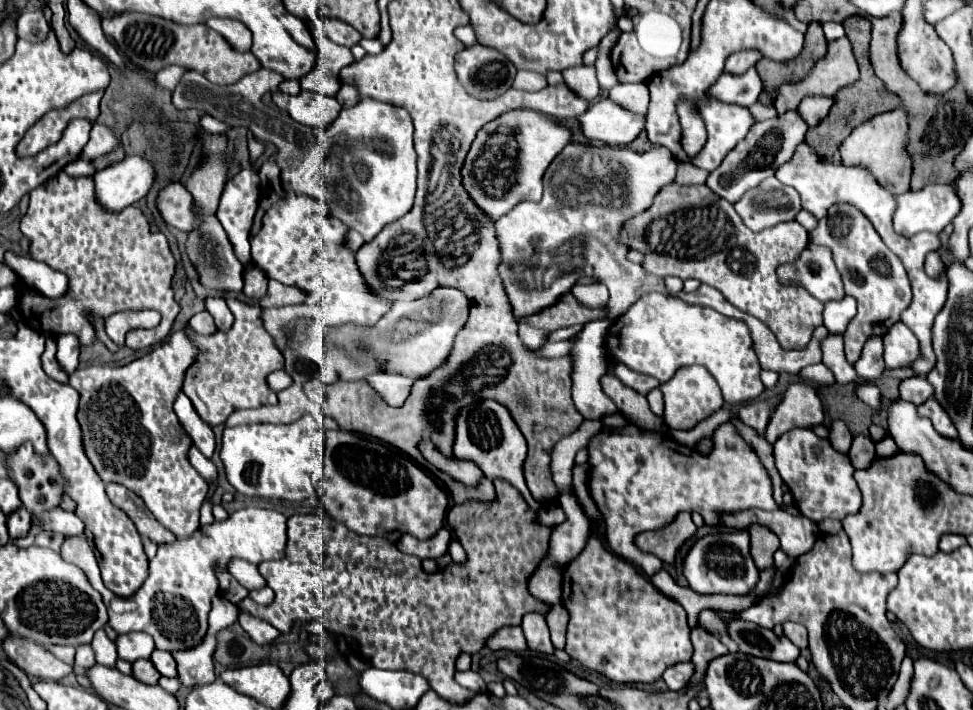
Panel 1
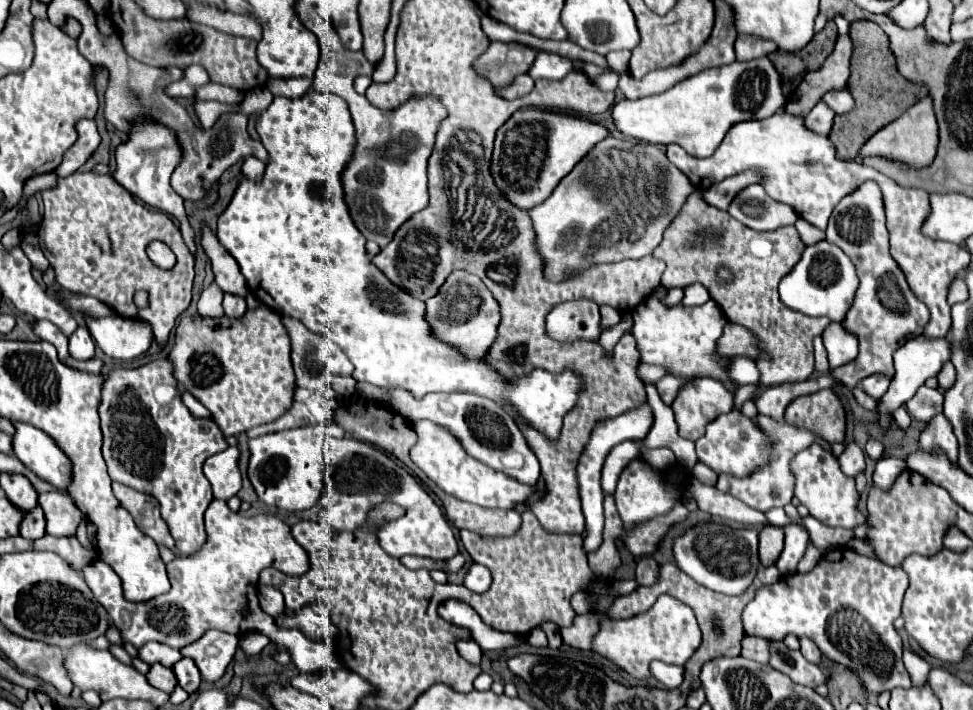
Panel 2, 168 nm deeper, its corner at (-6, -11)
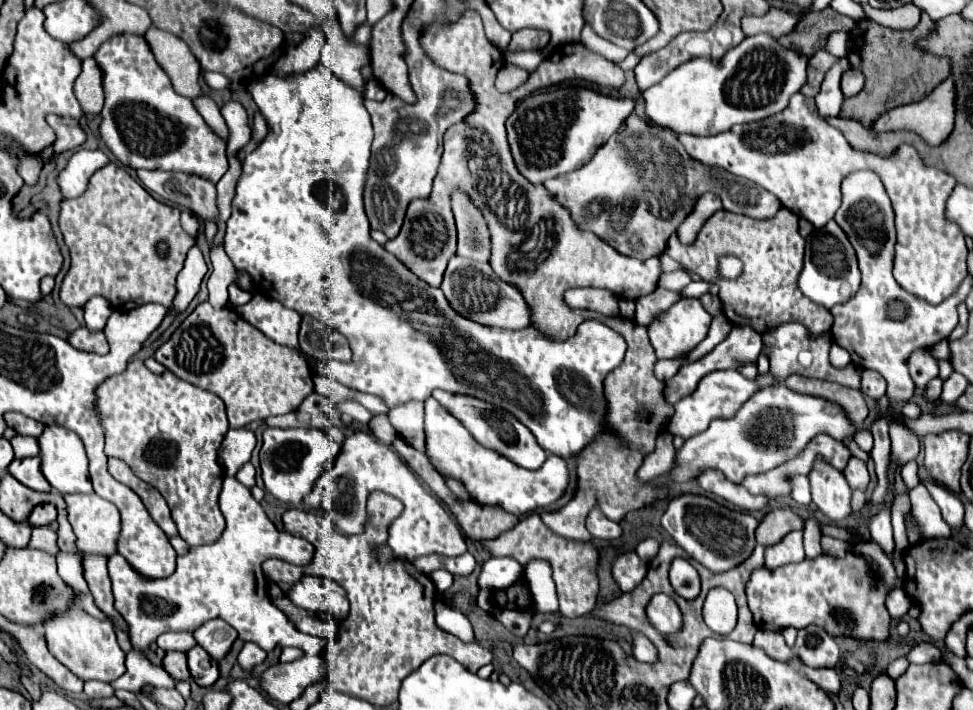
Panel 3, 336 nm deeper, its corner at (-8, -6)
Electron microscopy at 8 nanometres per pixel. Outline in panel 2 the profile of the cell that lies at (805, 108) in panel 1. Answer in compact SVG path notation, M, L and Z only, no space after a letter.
M831 90L831 92L827 92L827 94L823 96L823 102L825 102L837 116L847 114L847 112L853 108L853 98L851 98L851 94L849 94L847 90L841 90L841 92Z

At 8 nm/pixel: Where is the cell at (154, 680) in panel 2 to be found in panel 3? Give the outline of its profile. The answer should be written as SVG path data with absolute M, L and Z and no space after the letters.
M167 651L165 659L163 659L165 671L173 677L173 679L189 679L189 667L187 667L187 653L181 651Z

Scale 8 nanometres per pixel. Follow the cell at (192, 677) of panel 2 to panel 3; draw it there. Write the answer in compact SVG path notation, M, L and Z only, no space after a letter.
M195 645L189 653L189 671L191 671L191 677L201 685L201 687L209 687L217 681L219 677L219 663L215 659L209 657L209 653L201 647L201 645Z

